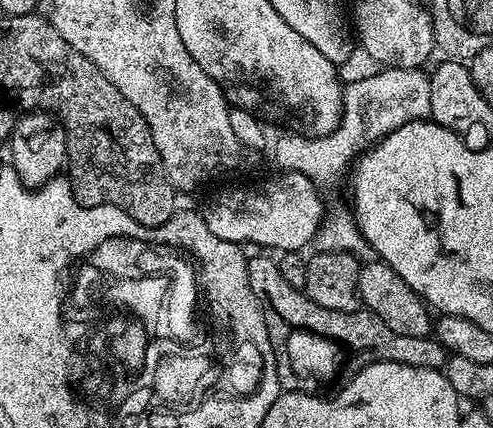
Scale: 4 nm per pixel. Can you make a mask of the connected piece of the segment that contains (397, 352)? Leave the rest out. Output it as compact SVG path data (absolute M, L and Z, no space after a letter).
M257 253L261 254L248 259L247 276L251 288L270 311L273 309L289 325L287 327L298 330L315 329L322 334L333 334L333 337L341 338L341 341L346 341L348 345L363 351L367 356L375 356L379 362L398 362L399 364L411 364L411 368L431 368L432 370L441 370L444 367L447 352L436 338L403 336L399 332L387 328L387 324L383 324L379 315L372 314L371 311L364 308L351 312L335 312L331 308L323 308L319 304L315 304L315 300L311 300L304 290L291 288L291 284L287 284L287 280L283 280L278 263L274 259L272 262L265 255L268 253Z

